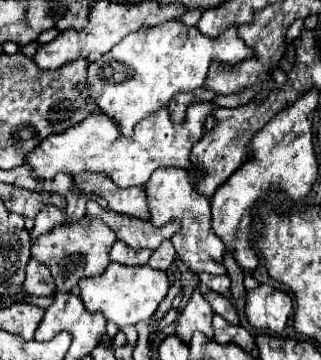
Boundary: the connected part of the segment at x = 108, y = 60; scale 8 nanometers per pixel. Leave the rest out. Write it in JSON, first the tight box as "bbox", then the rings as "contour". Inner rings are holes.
{"bbox":[86,21,250,137],"contour":[[[168,21],[164,25],[156,25],[152,29],[140,29],[136,33],[126,35],[126,39],[116,43],[106,55],[102,55],[98,61],[90,63],[88,77],[86,77],[88,97],[98,105],[100,113],[108,115],[118,125],[122,137],[130,137],[134,125],[140,119],[144,119],[146,115],[150,115],[162,107],[168,107],[168,103],[174,95],[190,93],[190,91],[196,91],[198,87],[202,87],[212,59],[220,59],[224,63],[236,65],[246,57],[250,57],[250,49],[244,47],[242,39],[236,33],[236,27],[230,27],[224,35],[220,35],[218,39],[212,39],[212,37],[200,35],[200,31],[196,27],[188,29],[180,21]]]}

